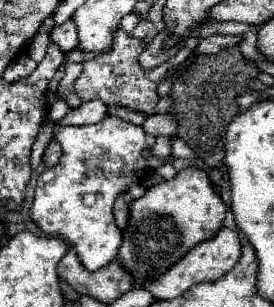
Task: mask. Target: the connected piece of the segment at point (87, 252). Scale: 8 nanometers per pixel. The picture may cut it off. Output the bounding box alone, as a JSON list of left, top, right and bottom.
[30,114,154,272]

